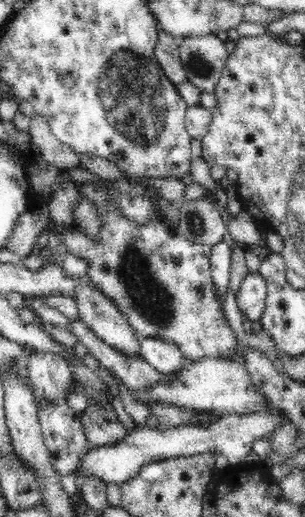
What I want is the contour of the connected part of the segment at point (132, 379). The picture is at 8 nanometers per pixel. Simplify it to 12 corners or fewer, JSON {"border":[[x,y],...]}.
{"border":[[80,319],[70,334],[132,391],[176,378],[140,355],[126,356],[100,340]]}

